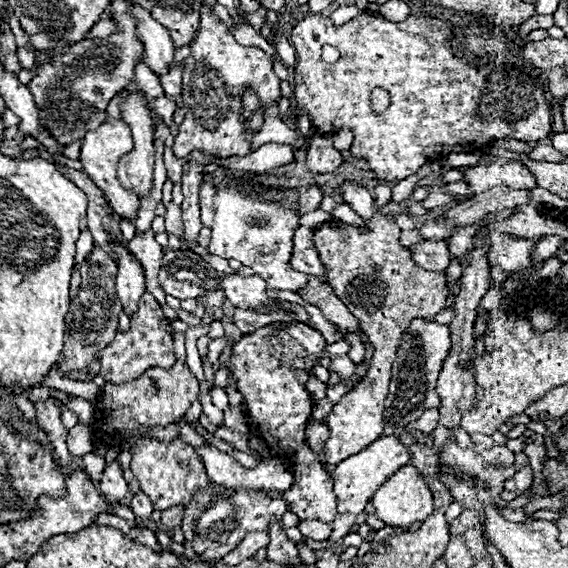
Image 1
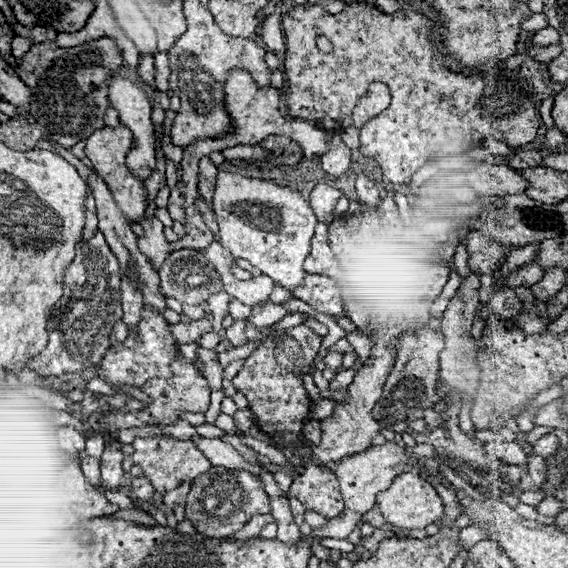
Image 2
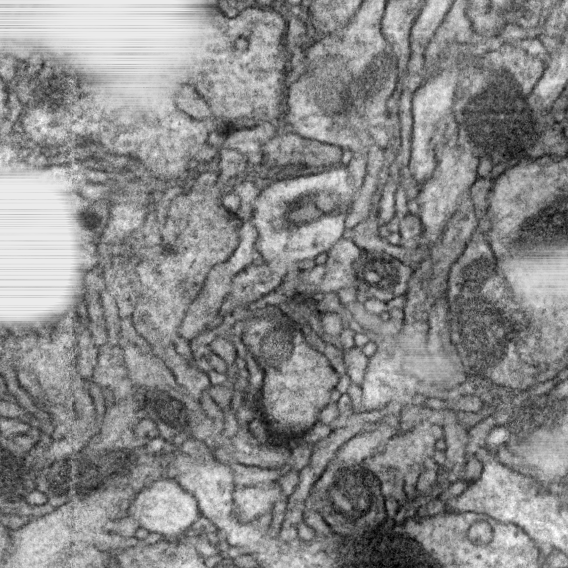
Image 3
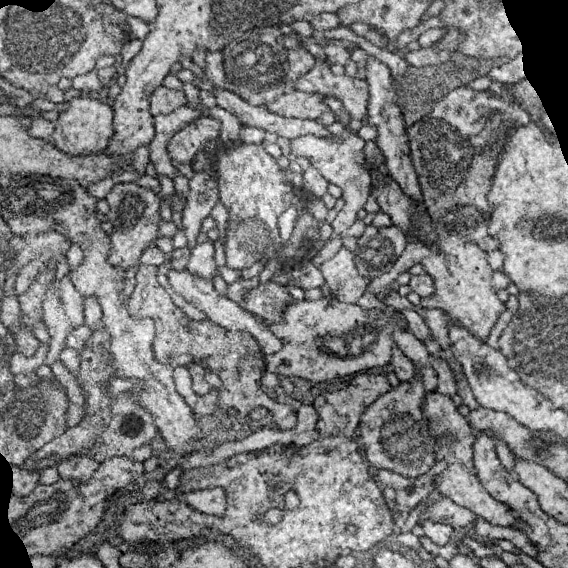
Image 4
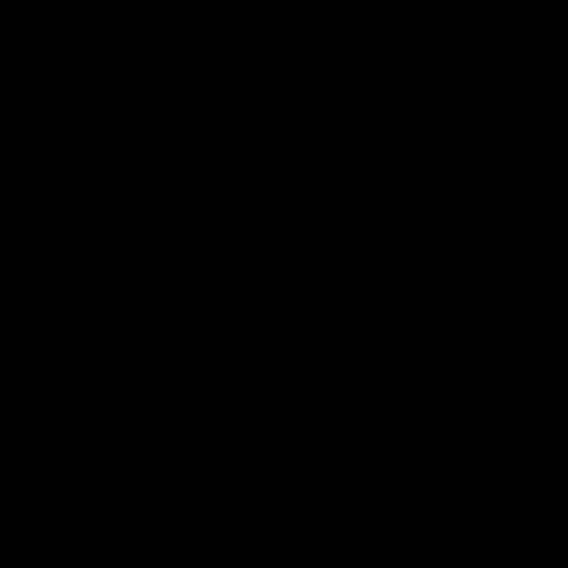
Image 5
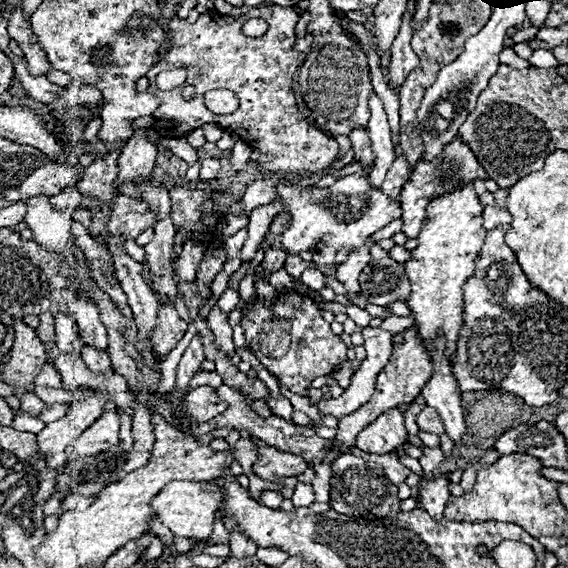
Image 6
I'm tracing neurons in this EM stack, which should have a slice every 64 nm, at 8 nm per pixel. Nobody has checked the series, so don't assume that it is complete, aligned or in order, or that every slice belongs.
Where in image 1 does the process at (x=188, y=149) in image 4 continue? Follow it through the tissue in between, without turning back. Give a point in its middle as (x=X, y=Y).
(x=377, y=283)

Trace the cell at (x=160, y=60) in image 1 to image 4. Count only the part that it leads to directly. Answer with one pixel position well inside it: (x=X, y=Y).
(x=557, y=497)

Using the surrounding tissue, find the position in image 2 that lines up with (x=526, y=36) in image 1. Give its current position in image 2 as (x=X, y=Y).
(x=519, y=36)

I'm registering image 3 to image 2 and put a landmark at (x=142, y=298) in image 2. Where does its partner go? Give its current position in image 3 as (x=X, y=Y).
(x=425, y=302)

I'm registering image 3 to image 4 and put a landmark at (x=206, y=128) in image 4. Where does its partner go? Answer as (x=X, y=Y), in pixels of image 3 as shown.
(x=278, y=458)

